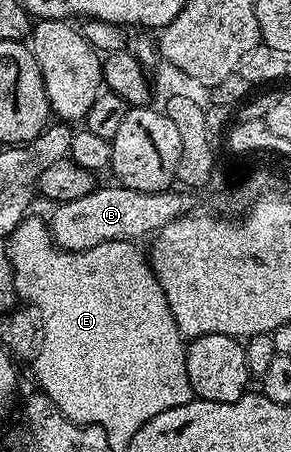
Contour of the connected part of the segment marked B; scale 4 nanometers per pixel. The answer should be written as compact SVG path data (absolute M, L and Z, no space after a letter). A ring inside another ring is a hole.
M110 183L109 186L92 189L83 199L62 201L56 206L51 220L53 243L58 249L87 251L108 241L132 241L137 237L148 238L157 230L167 227L177 217L190 212L191 205L184 192L164 189L158 193L144 193L126 189L123 185ZM149 233L149 234L148 234Z

